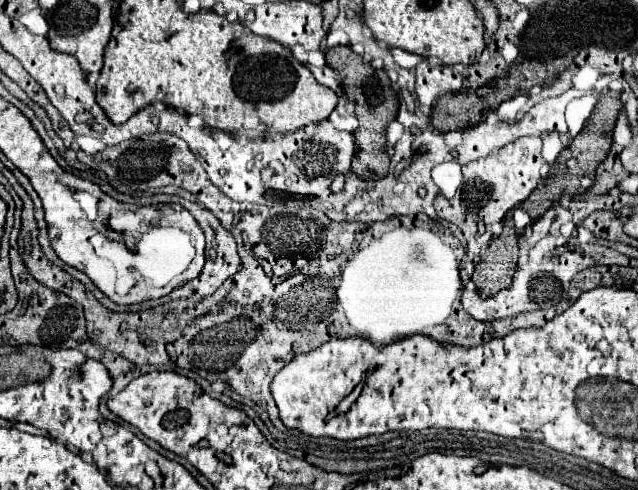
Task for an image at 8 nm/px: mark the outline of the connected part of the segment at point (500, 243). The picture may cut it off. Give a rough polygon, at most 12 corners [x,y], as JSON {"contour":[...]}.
{"contour":[[512,215],[476,263],[478,291],[496,295],[512,283],[518,237]]}

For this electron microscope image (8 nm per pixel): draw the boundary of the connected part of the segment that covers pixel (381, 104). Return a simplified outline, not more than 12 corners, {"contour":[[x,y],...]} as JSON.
{"contour":[[350,47],[326,51],[356,99],[356,153],[362,179],[388,173],[386,129],[398,113],[388,75],[374,77]]}

